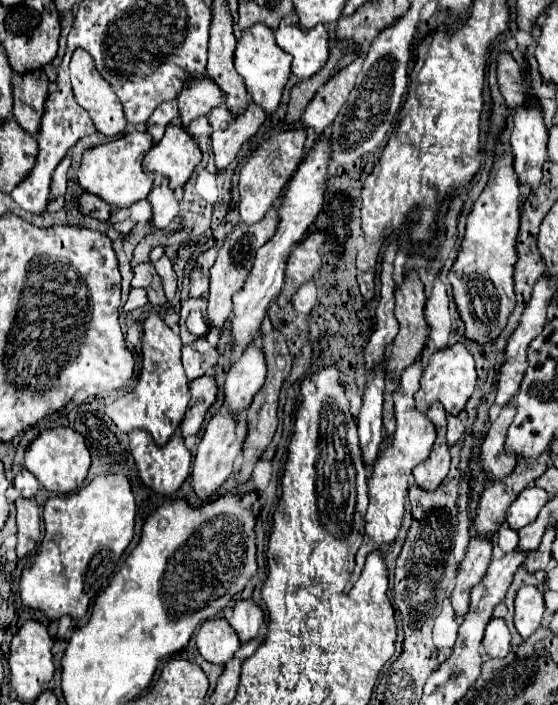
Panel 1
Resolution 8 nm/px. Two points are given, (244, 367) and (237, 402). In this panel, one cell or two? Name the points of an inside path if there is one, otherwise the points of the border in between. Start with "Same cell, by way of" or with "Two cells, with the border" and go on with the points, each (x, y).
Same cell, by way of (239, 394)

